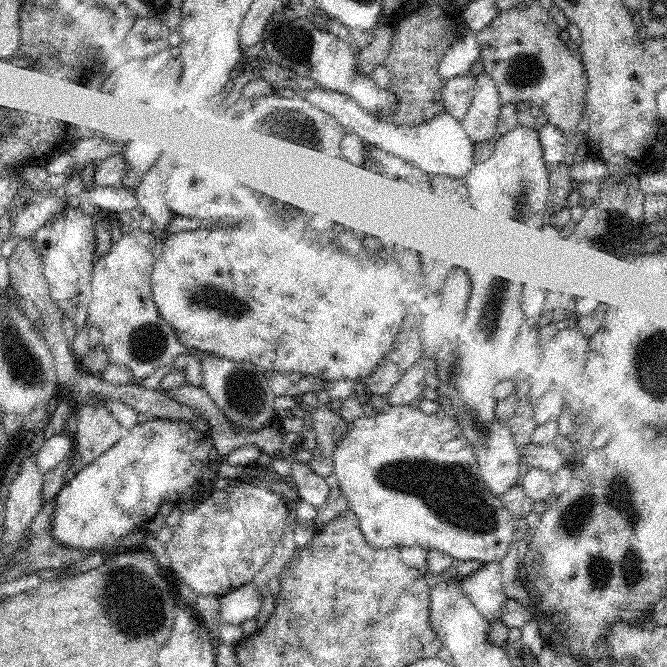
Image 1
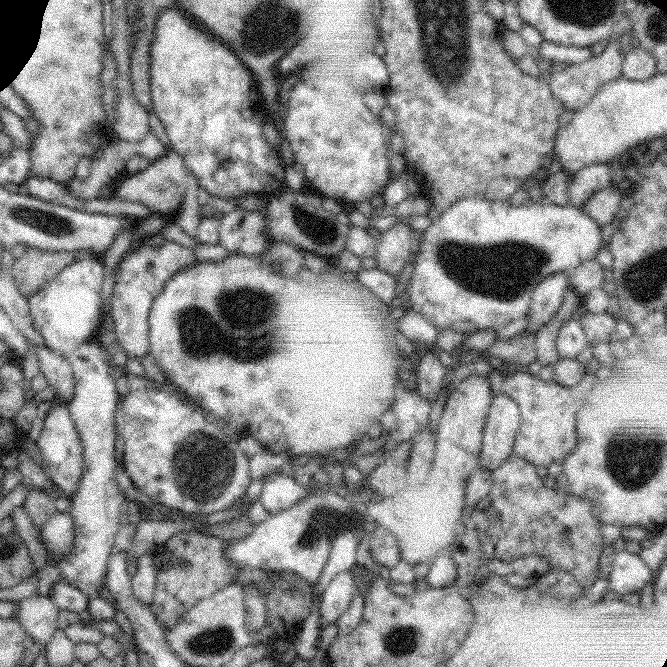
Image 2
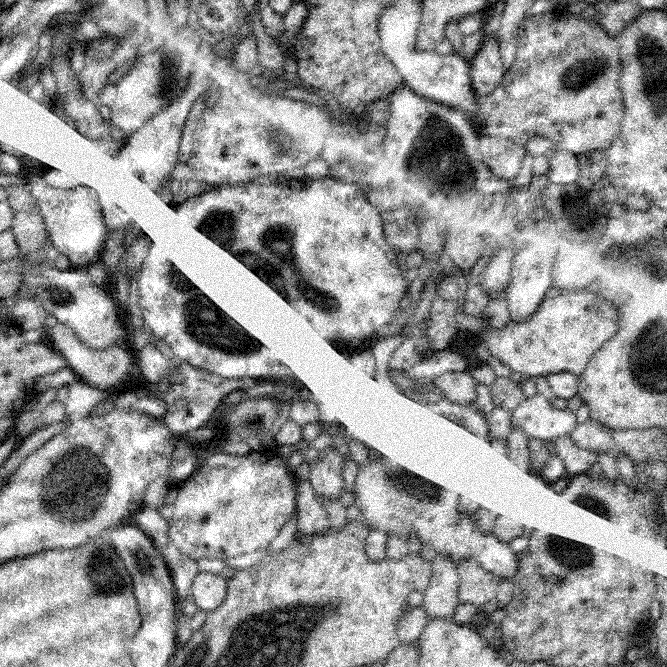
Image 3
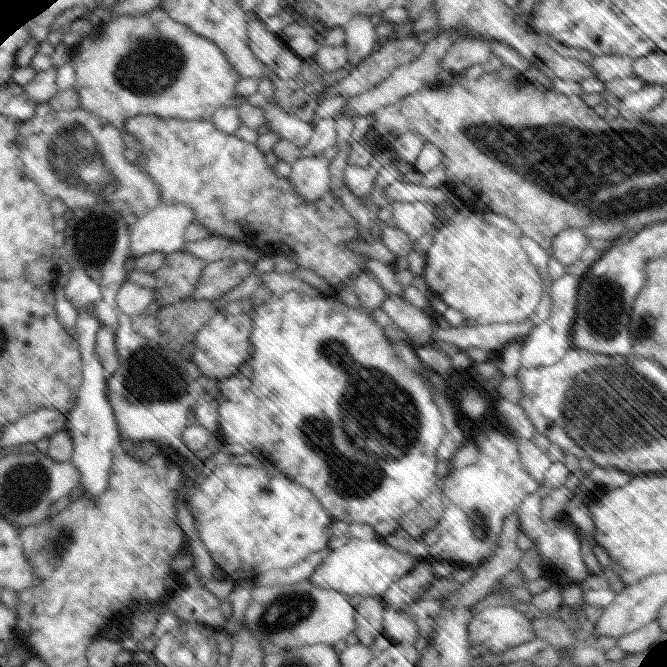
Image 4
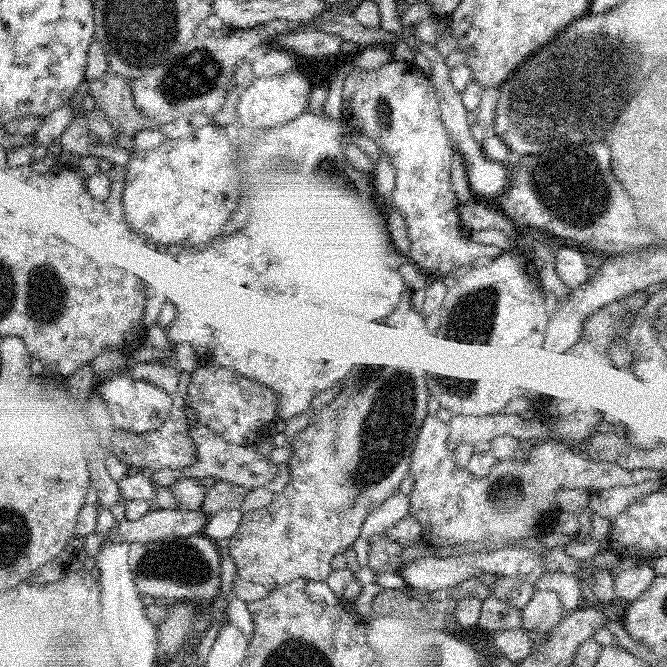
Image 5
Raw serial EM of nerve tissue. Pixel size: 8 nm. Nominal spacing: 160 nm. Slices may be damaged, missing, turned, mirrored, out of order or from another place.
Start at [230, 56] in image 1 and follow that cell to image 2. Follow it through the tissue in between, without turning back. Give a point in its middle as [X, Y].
[95, 504]

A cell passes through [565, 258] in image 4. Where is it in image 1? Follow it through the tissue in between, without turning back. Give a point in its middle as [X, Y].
[243, 603]

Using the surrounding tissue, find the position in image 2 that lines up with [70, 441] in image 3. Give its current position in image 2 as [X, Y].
[170, 120]

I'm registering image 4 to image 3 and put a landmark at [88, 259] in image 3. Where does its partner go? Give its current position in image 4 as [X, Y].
[440, 551]

